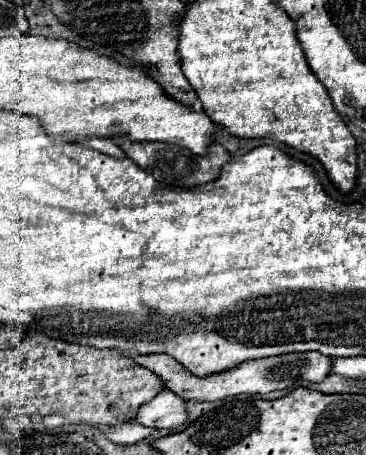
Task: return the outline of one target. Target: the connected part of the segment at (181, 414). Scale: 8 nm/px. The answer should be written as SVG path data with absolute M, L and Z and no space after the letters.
M168 389L160 391L152 401L140 405L140 409L134 415L134 423L152 429L180 427L186 423L186 419L188 419L186 401L174 397L174 393L170 393Z

